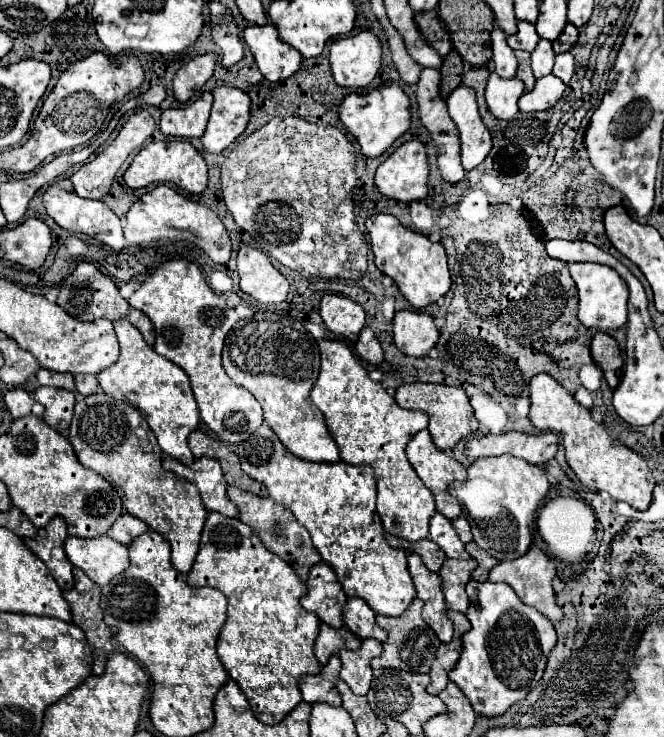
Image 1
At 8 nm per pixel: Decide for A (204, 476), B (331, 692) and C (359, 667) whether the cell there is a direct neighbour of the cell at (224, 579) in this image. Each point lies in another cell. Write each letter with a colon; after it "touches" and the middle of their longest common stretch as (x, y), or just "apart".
A: touches (222, 514)
B: touches (305, 675)
C: apart

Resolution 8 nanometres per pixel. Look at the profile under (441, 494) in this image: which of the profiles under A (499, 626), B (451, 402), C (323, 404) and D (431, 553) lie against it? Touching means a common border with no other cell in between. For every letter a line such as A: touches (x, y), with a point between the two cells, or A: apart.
A: apart
B: touches (434, 443)
C: touches (416, 471)
D: apart

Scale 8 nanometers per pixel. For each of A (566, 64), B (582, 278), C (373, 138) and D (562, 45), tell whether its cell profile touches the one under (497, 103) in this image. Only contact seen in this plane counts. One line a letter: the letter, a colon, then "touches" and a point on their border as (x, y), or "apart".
A: apart
B: apart
C: apart
D: apart

